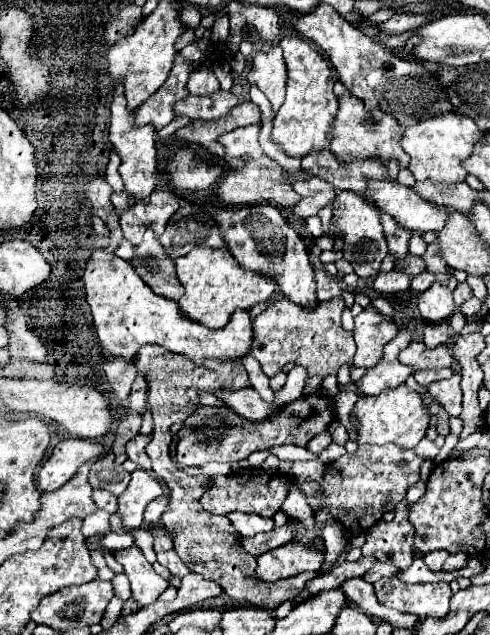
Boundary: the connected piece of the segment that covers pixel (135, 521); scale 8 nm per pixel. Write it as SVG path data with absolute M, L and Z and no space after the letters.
M136 469L126 491L118 495L118 515L122 517L122 529L138 529L142 525L142 513L146 505L160 495L162 485L158 479L144 469Z

